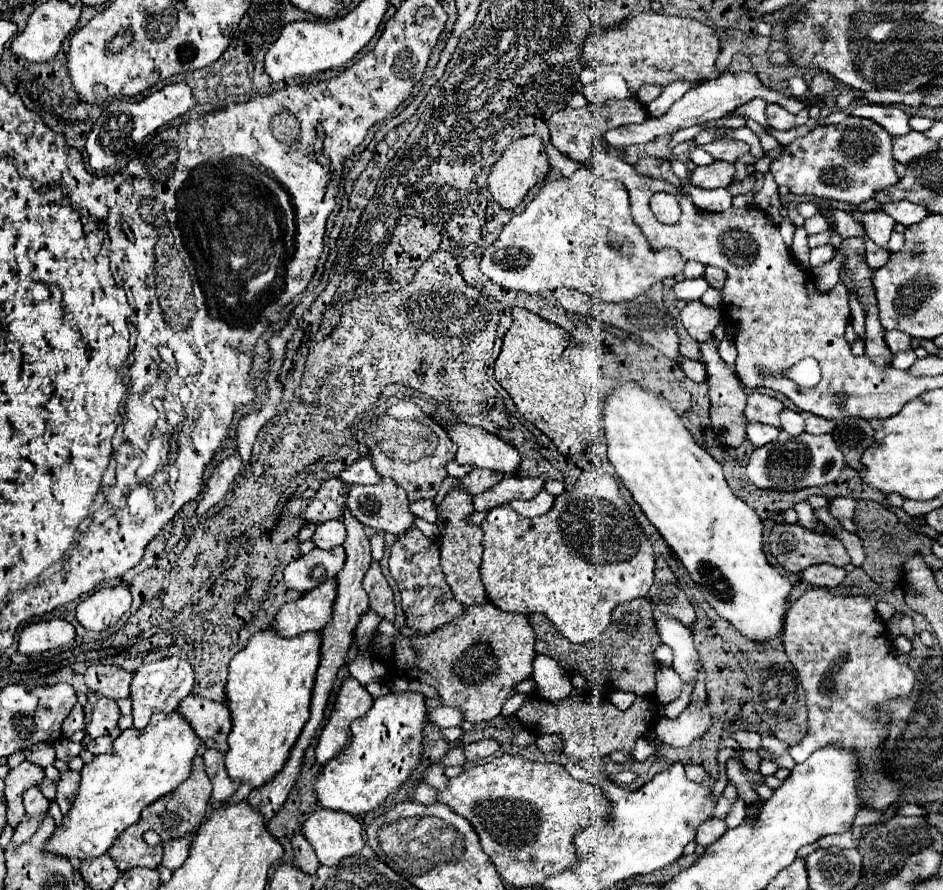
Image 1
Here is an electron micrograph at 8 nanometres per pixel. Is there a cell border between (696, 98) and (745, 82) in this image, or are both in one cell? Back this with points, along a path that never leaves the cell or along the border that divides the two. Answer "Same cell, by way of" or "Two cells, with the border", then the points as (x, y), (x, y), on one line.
Same cell, by way of (721, 91)

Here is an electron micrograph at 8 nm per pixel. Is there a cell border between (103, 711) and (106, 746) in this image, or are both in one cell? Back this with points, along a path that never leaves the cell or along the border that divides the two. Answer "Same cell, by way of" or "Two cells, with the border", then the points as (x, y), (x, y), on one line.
Two cells, with the border (85, 748), (86, 744), (89, 744), (92, 740), (95, 740), (100, 736), (110, 735)

